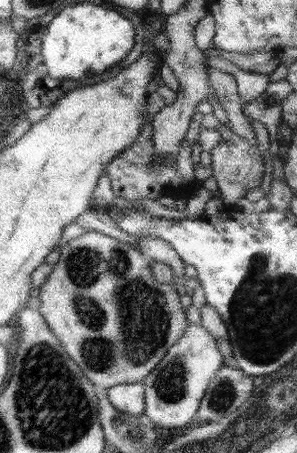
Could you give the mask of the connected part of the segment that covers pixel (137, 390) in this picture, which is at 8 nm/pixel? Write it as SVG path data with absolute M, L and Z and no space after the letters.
M143 383L118 384L107 390L110 402L123 413L144 415L146 412L146 392Z

